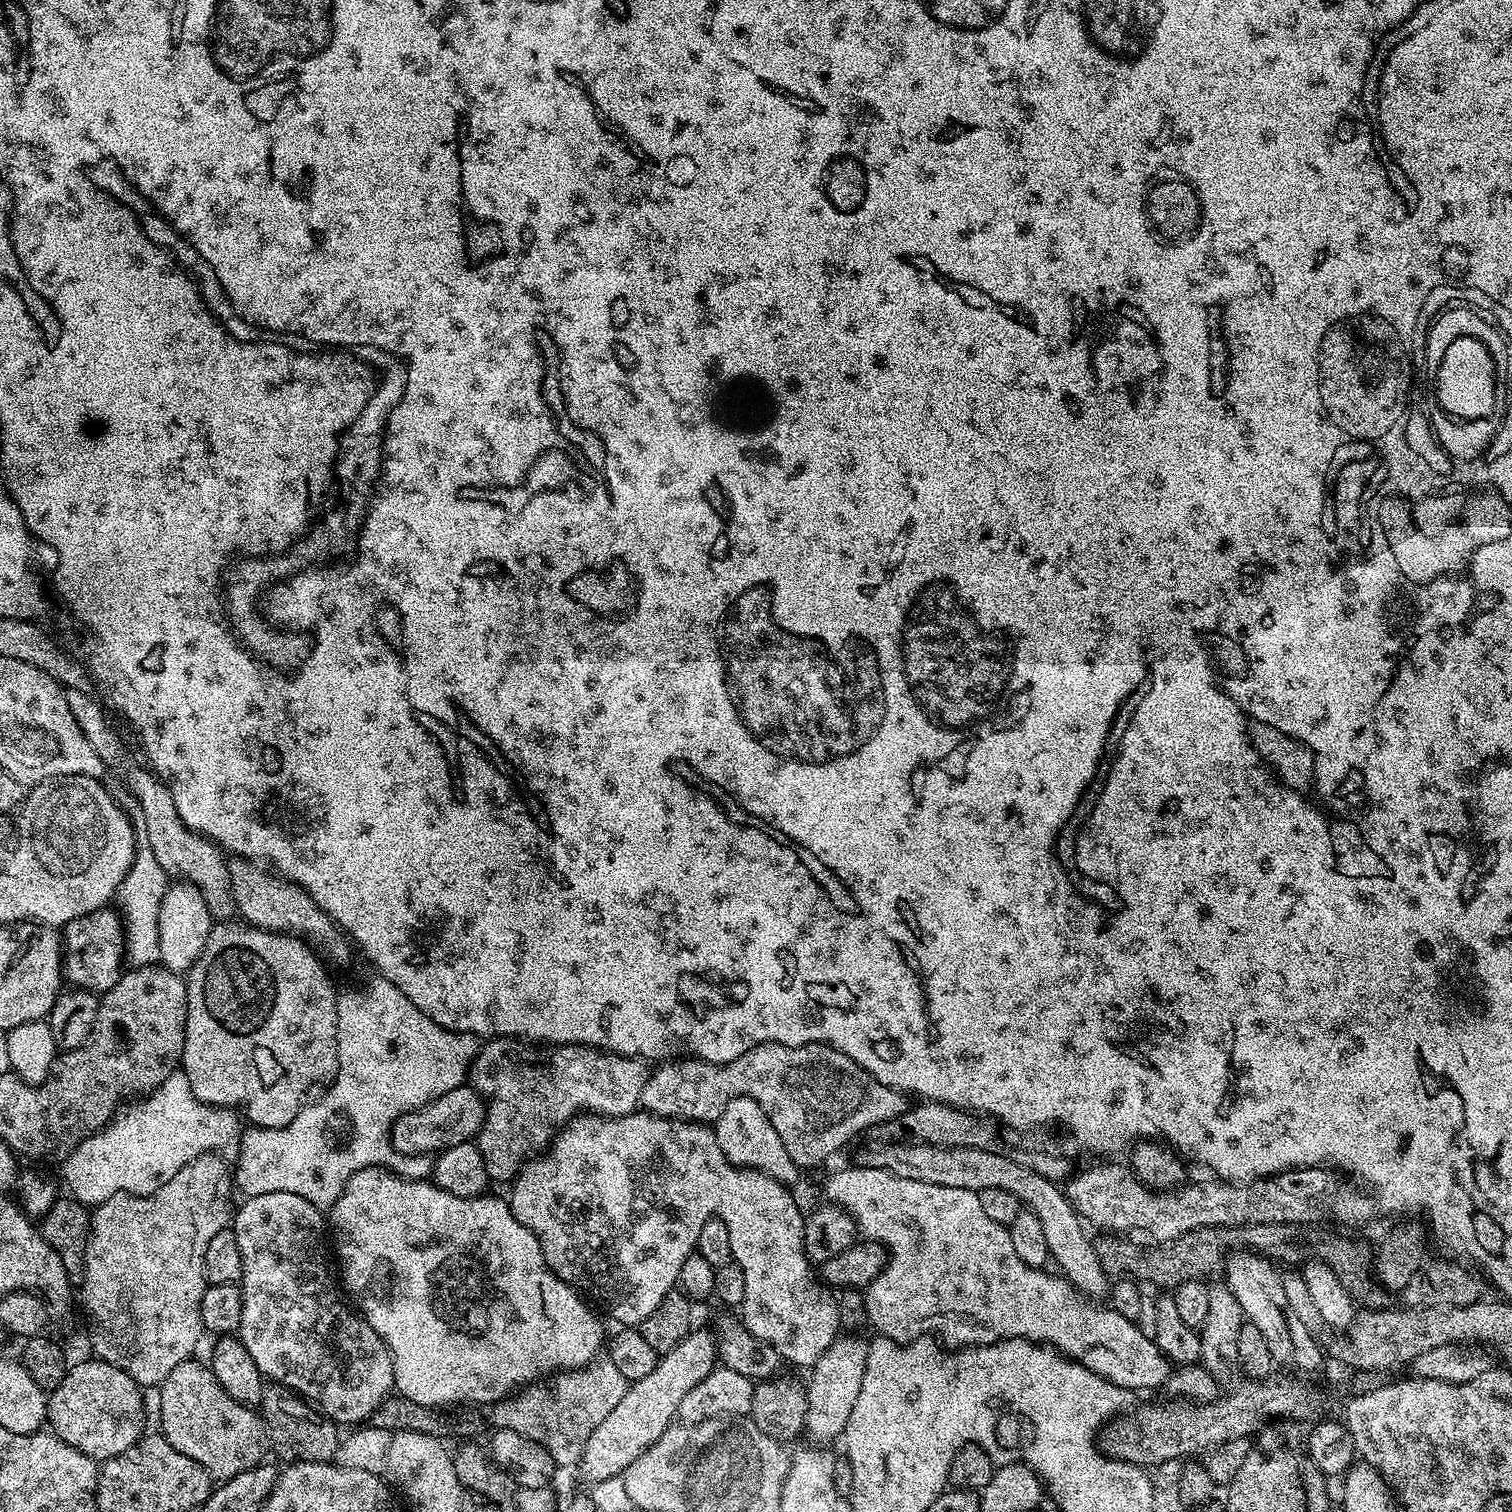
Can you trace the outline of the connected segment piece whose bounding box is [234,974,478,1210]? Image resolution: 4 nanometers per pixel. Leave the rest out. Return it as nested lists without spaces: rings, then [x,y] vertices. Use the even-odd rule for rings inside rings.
[[[379,974],[373,975],[373,977],[373,980],[364,988],[364,996],[351,996],[350,993],[344,991],[339,993],[336,1001],[336,1009],[338,1010],[338,1070],[336,1071],[336,1077],[321,1091],[325,1092],[313,1104],[312,1101],[305,1103],[299,1114],[284,1128],[248,1126],[243,1129],[240,1138],[240,1152],[236,1155],[234,1161],[234,1184],[239,1191],[240,1188],[244,1191],[243,1195],[245,1197],[257,1196],[258,1194],[274,1194],[275,1192],[298,1194],[302,1198],[306,1198],[306,1202],[310,1202],[315,1208],[328,1210],[331,1209],[334,1201],[342,1194],[348,1179],[363,1168],[387,1166],[397,1176],[402,1176],[406,1180],[427,1180],[431,1177],[434,1163],[433,1157],[428,1154],[422,1156],[401,1156],[399,1152],[393,1149],[390,1143],[391,1126],[402,1114],[412,1112],[415,1108],[420,1108],[424,1104],[430,1103],[434,1098],[461,1087],[469,1079],[472,1062],[475,1060],[478,1051],[478,1040],[470,1032],[452,1032],[448,1028],[438,1026],[430,1017],[422,1014],[422,1010],[418,1010],[418,1006],[414,1006],[414,1002],[410,1002],[410,998],[406,998],[406,994],[402,994],[402,990],[398,990],[398,986],[394,986],[389,980],[385,980]]]

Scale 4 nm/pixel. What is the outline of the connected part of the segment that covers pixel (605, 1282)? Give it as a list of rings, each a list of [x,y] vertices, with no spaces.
[[[637,1110],[625,1116],[581,1114],[569,1120],[563,1128],[559,1129],[547,1148],[520,1165],[520,1170],[511,1181],[510,1187],[512,1187],[512,1193],[507,1193],[506,1199],[512,1207],[514,1218],[518,1218],[518,1222],[522,1222],[522,1226],[526,1226],[526,1230],[530,1230],[534,1234],[534,1238],[538,1238],[538,1246],[542,1246],[542,1254],[552,1273],[559,1280],[576,1289],[585,1301],[595,1305],[605,1317],[608,1315],[610,1319],[617,1320],[617,1325],[638,1326],[646,1317],[654,1314],[654,1310],[658,1310],[658,1302],[662,1302],[664,1295],[677,1287],[683,1263],[697,1251],[702,1226],[706,1225],[706,1222],[712,1217],[720,1217],[726,1224],[726,1229],[729,1230],[732,1260],[740,1267],[746,1278],[746,1298],[742,1305],[742,1311],[744,1311],[742,1322],[748,1327],[750,1334],[754,1334],[754,1338],[774,1346],[781,1361],[788,1363],[789,1360],[790,1363],[807,1369],[816,1364],[818,1358],[822,1358],[822,1354],[826,1354],[828,1347],[836,1341],[836,1337],[841,1335],[837,1297],[834,1295],[833,1289],[825,1286],[814,1275],[813,1265],[804,1249],[806,1216],[803,1211],[800,1213],[795,1198],[788,1193],[791,1192],[789,1185],[779,1184],[766,1173],[756,1172],[753,1168],[737,1168],[728,1161],[726,1154],[722,1154],[716,1141],[715,1131],[707,1123],[677,1120],[670,1116],[655,1116],[652,1112],[643,1110]]]

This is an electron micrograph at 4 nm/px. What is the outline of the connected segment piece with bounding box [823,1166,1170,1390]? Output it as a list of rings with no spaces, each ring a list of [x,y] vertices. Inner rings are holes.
[[[851,1166],[852,1168],[840,1168],[824,1184],[823,1199],[829,1204],[836,1204],[839,1208],[845,1208],[848,1215],[856,1224],[857,1233],[865,1241],[883,1246],[888,1254],[886,1266],[874,1278],[874,1282],[869,1284],[863,1293],[865,1310],[868,1315],[868,1323],[879,1335],[898,1341],[899,1344],[910,1344],[914,1340],[921,1338],[940,1338],[944,1336],[943,1343],[952,1350],[963,1350],[969,1346],[979,1346],[982,1344],[996,1344],[1000,1340],[1009,1340],[1017,1336],[1023,1340],[1030,1340],[1037,1344],[1051,1346],[1055,1351],[1065,1355],[1070,1360],[1075,1360],[1085,1364],[1090,1371],[1112,1384],[1117,1384],[1119,1388],[1156,1388],[1167,1385],[1170,1379],[1170,1361],[1165,1358],[1162,1350],[1158,1350],[1155,1339],[1144,1333],[1143,1327],[1137,1321],[1128,1320],[1121,1312],[1117,1312],[1111,1306],[1099,1308],[1099,1303],[1093,1302],[1084,1293],[1076,1291],[1070,1281],[1065,1280],[1063,1275],[1055,1274],[1051,1276],[1044,1268],[1031,1268],[1018,1258],[1014,1251],[1014,1242],[1010,1242],[1010,1234],[1005,1225],[994,1222],[994,1218],[989,1218],[986,1210],[982,1210],[982,1202],[978,1192],[962,1190],[954,1186],[934,1186],[934,1182],[914,1182],[914,1178],[898,1178],[894,1173],[887,1172],[885,1168],[866,1168],[863,1166]]]

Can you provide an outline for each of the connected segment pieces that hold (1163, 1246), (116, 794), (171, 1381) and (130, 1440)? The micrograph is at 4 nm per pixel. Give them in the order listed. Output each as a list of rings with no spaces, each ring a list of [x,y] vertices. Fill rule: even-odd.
[[[1262,1223],[1235,1228],[1227,1226],[1196,1228],[1180,1235],[1178,1239],[1152,1244],[1150,1245],[1152,1247],[1141,1253],[1139,1244],[1132,1241],[1132,1238],[1113,1233],[1101,1233],[1093,1244],[1102,1270],[1110,1278],[1128,1275],[1143,1283],[1150,1282],[1160,1287],[1160,1290],[1175,1290],[1182,1281],[1205,1279],[1212,1272],[1218,1269],[1221,1271],[1224,1266],[1224,1253],[1234,1246],[1252,1249],[1274,1262],[1280,1262],[1279,1260],[1282,1259],[1290,1264],[1296,1264],[1302,1260],[1296,1241],[1296,1223]]]
[[[119,786],[111,787],[109,792],[116,804],[126,812],[135,832],[134,862],[131,863],[126,878],[120,883],[116,895],[116,902],[125,927],[125,955],[133,967],[149,967],[155,965],[160,959],[159,912],[170,880],[159,865],[154,850],[151,849],[151,843],[147,838],[146,817],[143,816],[138,798],[135,798],[130,790]]]
[[[196,1358],[178,1362],[170,1370],[167,1380],[159,1385],[159,1431],[186,1458],[194,1458],[213,1478],[223,1482],[255,1468],[269,1455],[268,1432],[264,1429],[264,1417],[255,1407],[238,1402],[230,1396],[214,1378],[207,1363],[199,1364]]]
[[[99,1358],[91,1359],[80,1360],[77,1364],[75,1361],[69,1367],[66,1378],[62,1378],[60,1385],[50,1393],[46,1424],[52,1435],[74,1446],[74,1450],[82,1450],[82,1454],[86,1454],[91,1460],[103,1462],[130,1450],[145,1435],[144,1396],[140,1393],[143,1392],[141,1385],[136,1384],[134,1378],[126,1374],[126,1370]]]

